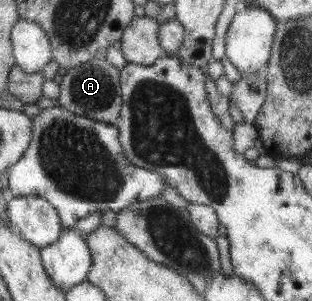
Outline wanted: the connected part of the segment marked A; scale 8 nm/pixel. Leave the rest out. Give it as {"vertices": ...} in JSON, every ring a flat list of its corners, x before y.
{"vertices":[[96,56,84,63,74,63,72,67,61,73,60,93,57,97,61,108,92,121,115,124,118,120,120,106,122,106,119,88,120,75,116,67,110,65,104,58]]}

